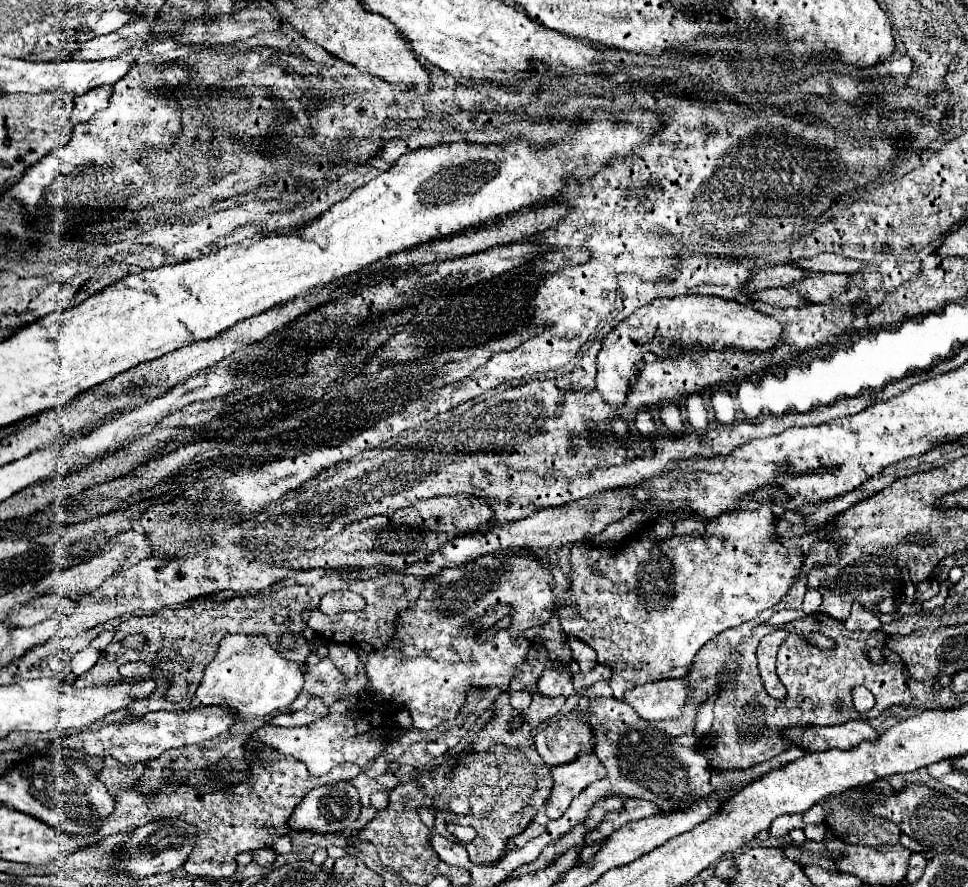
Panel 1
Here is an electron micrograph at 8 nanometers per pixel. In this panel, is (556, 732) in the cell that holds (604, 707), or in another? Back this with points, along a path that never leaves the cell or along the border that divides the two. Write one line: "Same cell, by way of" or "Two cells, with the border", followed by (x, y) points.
Two cells, with the border (573, 711), (580, 718), (582, 718), (582, 720), (587, 721), (587, 723), (592, 727), (592, 736), (595, 740), (593, 753)

